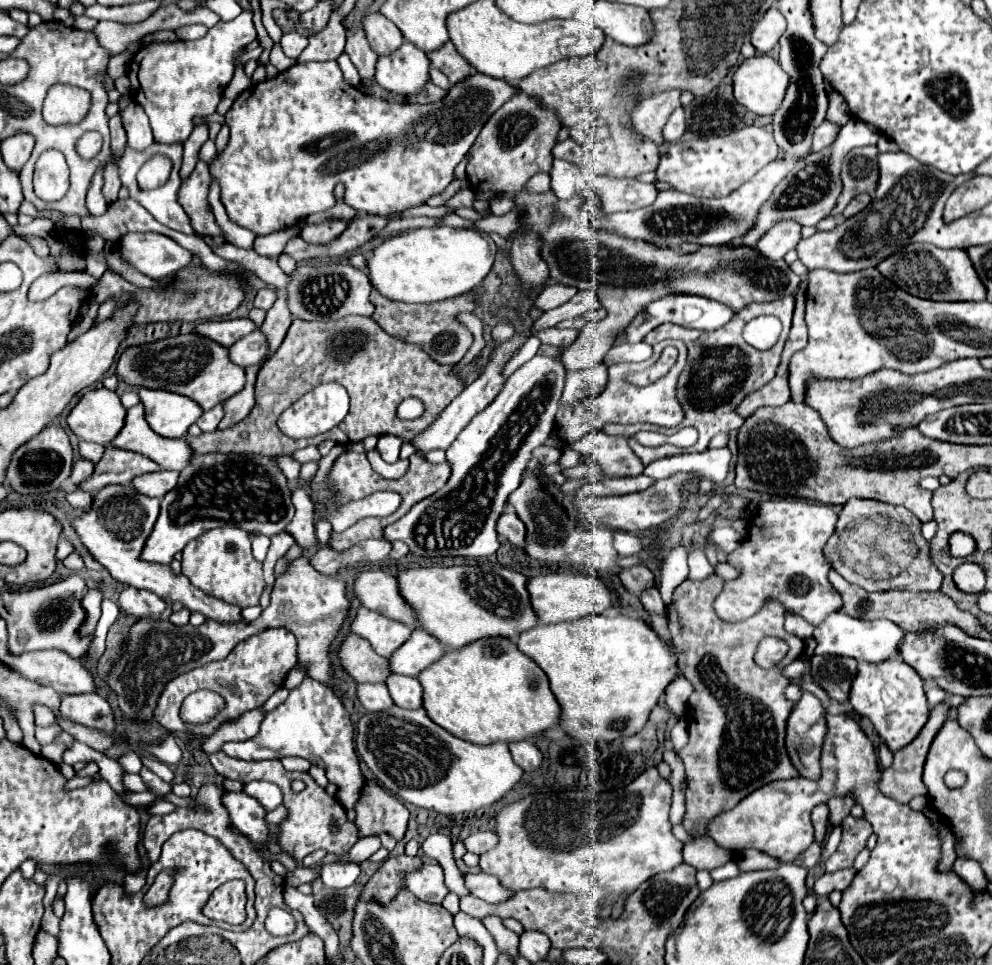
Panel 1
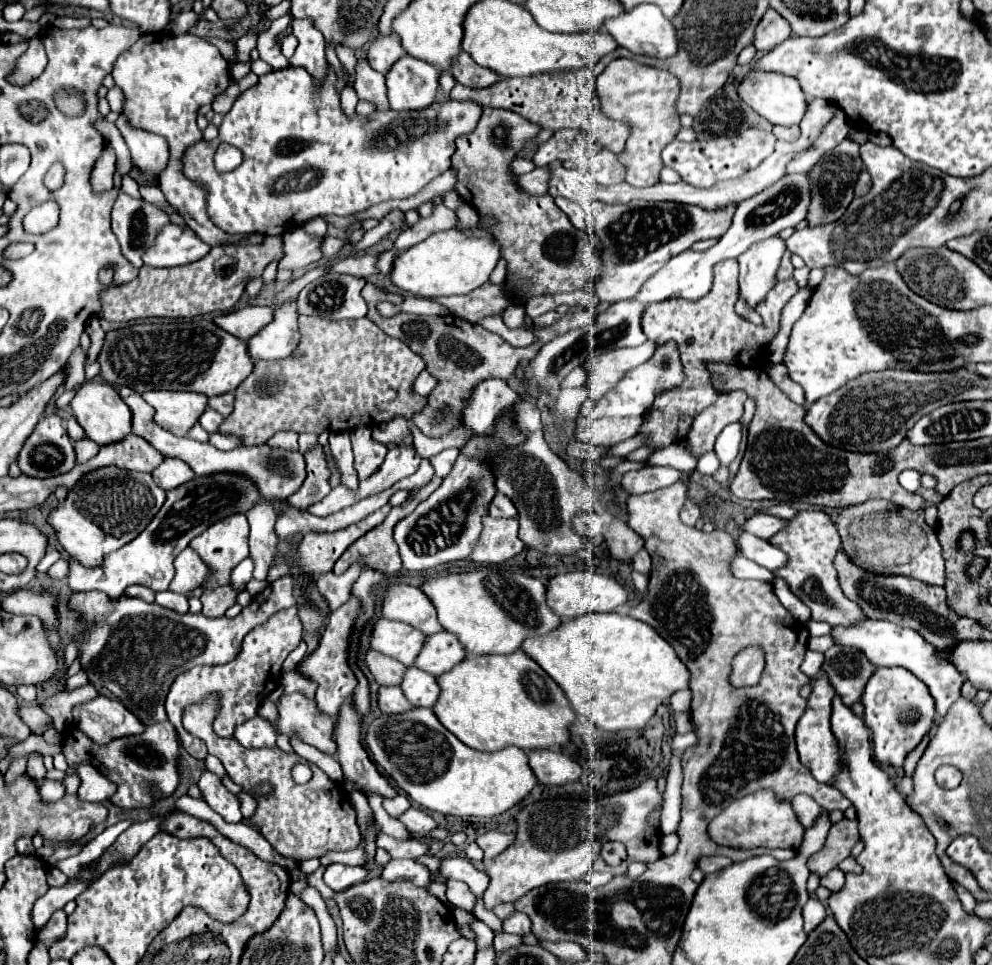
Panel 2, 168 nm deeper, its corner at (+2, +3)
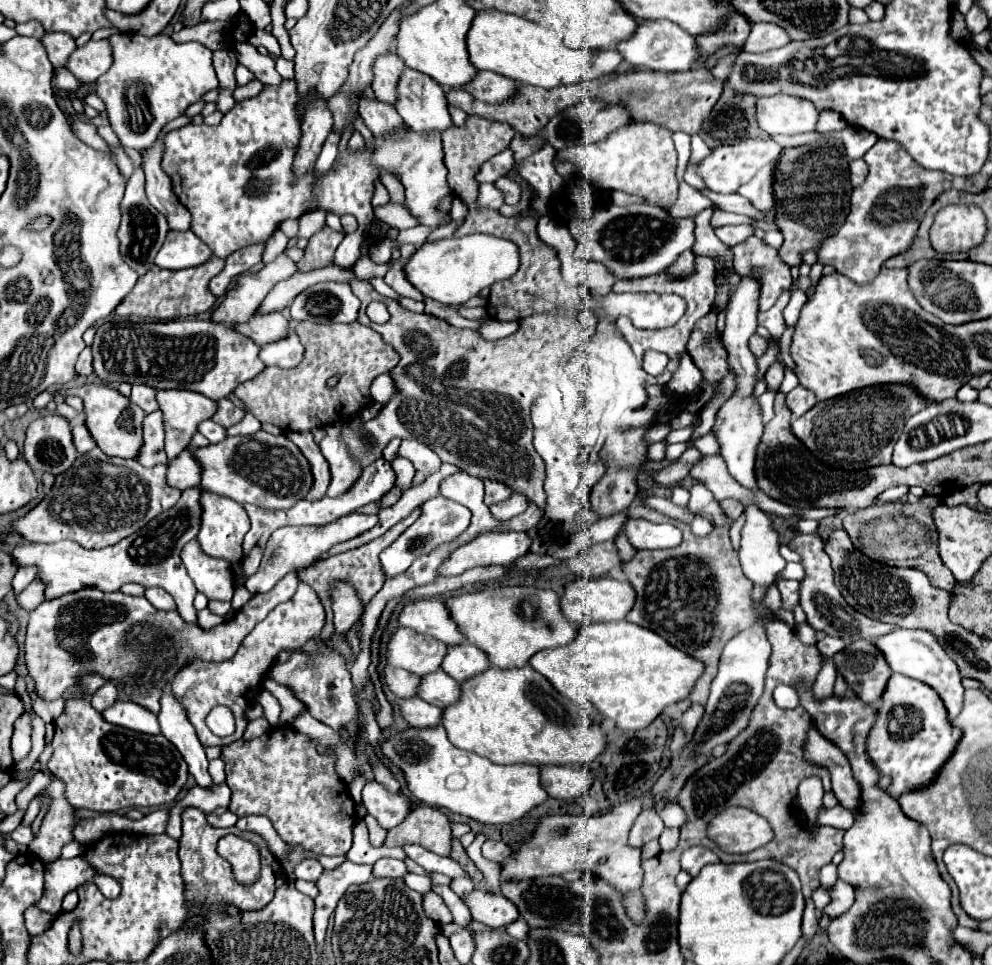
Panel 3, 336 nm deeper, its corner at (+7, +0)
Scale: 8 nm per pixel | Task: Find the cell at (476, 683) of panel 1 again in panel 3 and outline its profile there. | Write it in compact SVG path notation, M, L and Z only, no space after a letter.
M491 668L461 684L461 700L443 710L443 728L453 746L489 758L497 764L591 764L605 748L605 736L599 728L601 716L589 714L563 698L539 672L525 668Z

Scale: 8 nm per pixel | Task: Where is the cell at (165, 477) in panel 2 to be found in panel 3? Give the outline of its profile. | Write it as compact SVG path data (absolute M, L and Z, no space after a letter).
M189 450L181 452L177 460L167 462L167 484L177 490L195 488L201 482L201 468Z

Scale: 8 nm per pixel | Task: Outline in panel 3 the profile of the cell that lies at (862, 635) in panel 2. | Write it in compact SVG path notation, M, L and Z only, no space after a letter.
M897 628L885 636L879 636L875 642L875 648L885 656L885 662L889 668L897 674L915 678L927 686L931 686L943 700L947 708L949 720L953 720L963 706L963 686L961 686L961 676L957 670L957 664L945 654L945 650L937 644L937 638L927 632L927 630L903 630Z

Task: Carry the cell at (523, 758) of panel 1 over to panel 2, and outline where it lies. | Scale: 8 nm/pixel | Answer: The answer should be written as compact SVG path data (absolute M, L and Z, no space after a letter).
M530 751L530 767L542 785L566 785L582 777L582 767L560 751Z

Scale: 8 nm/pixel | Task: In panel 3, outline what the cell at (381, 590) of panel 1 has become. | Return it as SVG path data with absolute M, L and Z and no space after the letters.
M419 598L419 600L409 600L399 616L397 616L401 626L413 628L419 634L429 634L447 646L461 644L465 638L461 636L459 628L451 620L445 604L437 598Z

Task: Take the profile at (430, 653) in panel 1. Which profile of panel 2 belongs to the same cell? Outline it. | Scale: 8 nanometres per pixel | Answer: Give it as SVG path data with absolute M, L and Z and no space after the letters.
M442 631L426 639L426 649L422 649L414 667L426 669L428 673L442 675L450 671L454 665L458 665L460 661L464 661L464 657L466 651L464 645L458 641L458 637L454 633Z

